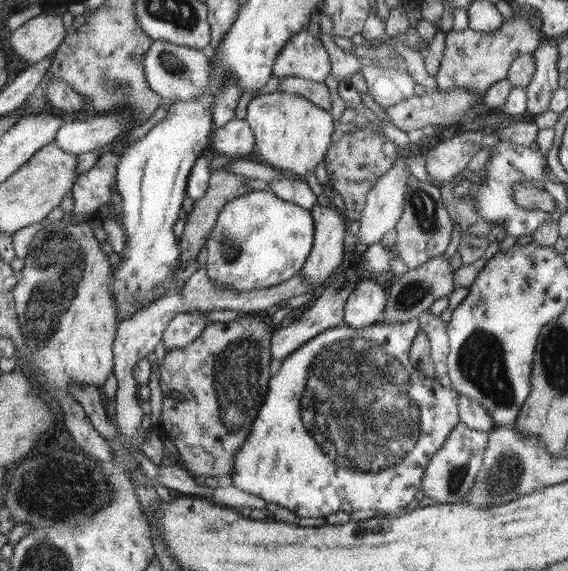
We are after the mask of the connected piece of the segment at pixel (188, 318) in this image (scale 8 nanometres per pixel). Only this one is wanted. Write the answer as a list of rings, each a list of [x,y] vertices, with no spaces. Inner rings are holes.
[[[194,311],[194,313],[178,313],[166,326],[161,337],[166,351],[177,347],[186,347],[192,341],[198,339],[204,331],[205,325],[210,321],[206,313]]]

